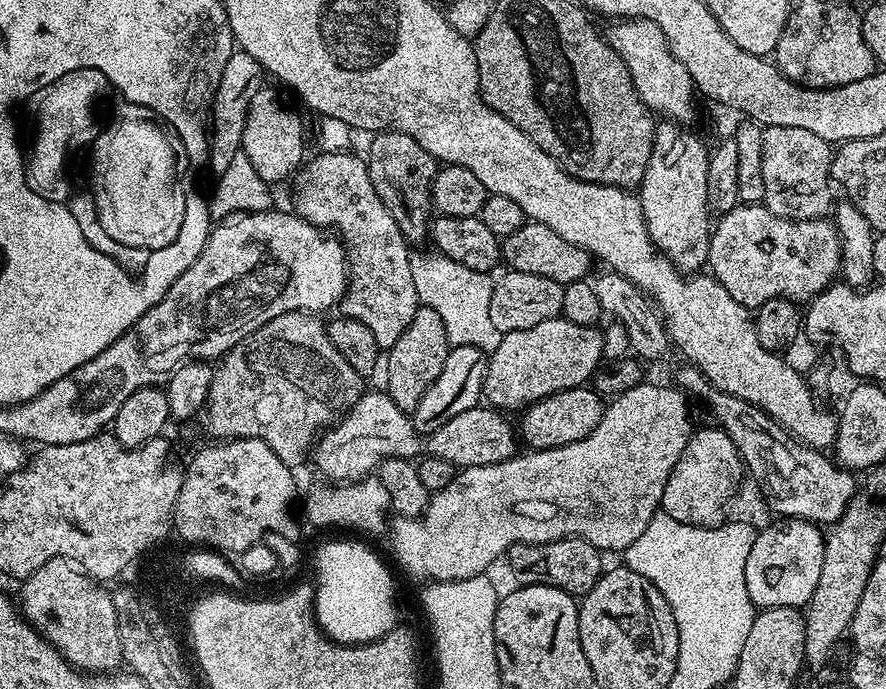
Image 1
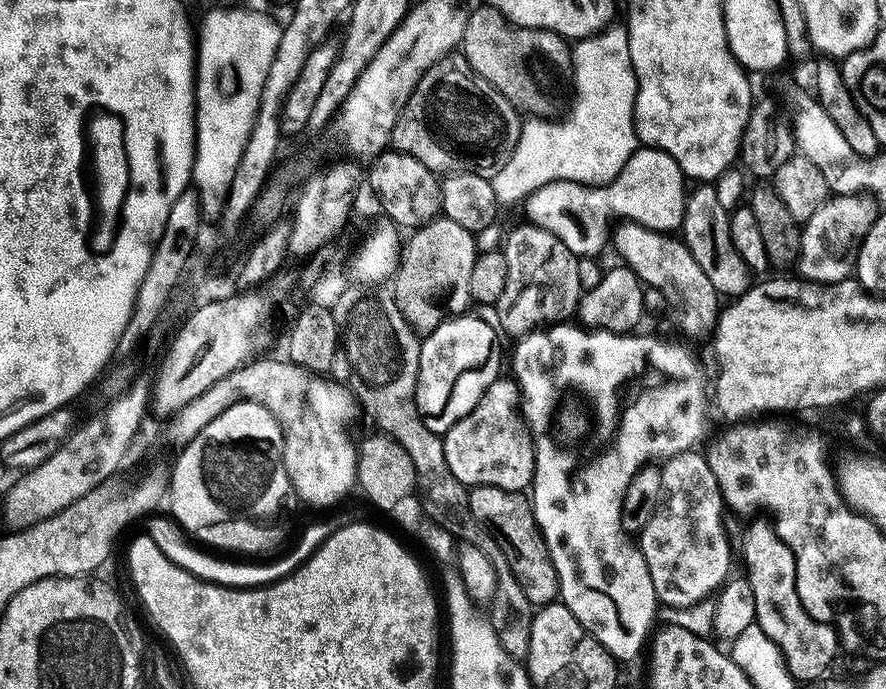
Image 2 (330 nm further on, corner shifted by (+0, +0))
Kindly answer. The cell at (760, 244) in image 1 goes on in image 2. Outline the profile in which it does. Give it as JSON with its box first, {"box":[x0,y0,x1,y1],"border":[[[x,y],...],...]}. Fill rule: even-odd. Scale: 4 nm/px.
{"box":[682,183,754,298],"border":[[[711,183],[699,185],[696,193],[687,197],[682,227],[684,245],[694,254],[694,262],[702,266],[706,278],[710,278],[714,290],[724,298],[739,298],[752,287],[754,273],[740,255],[732,241],[730,212],[718,202],[718,194]],[[732,296],[732,297],[728,297]]]}

